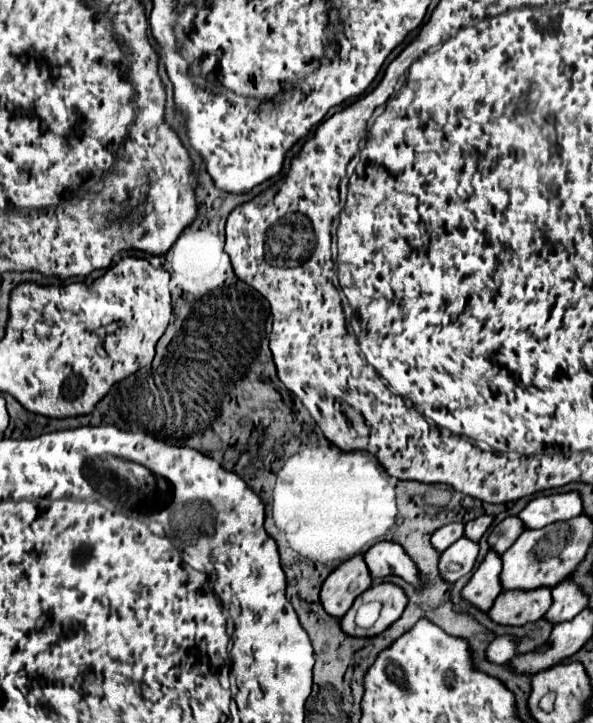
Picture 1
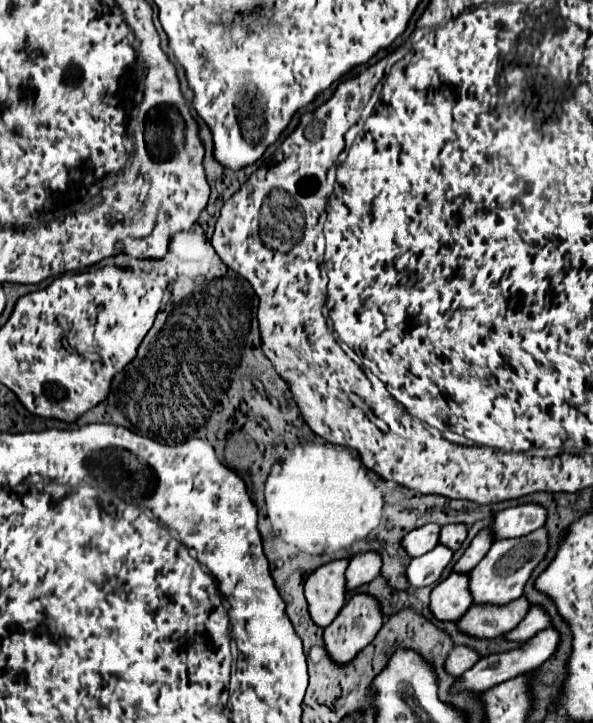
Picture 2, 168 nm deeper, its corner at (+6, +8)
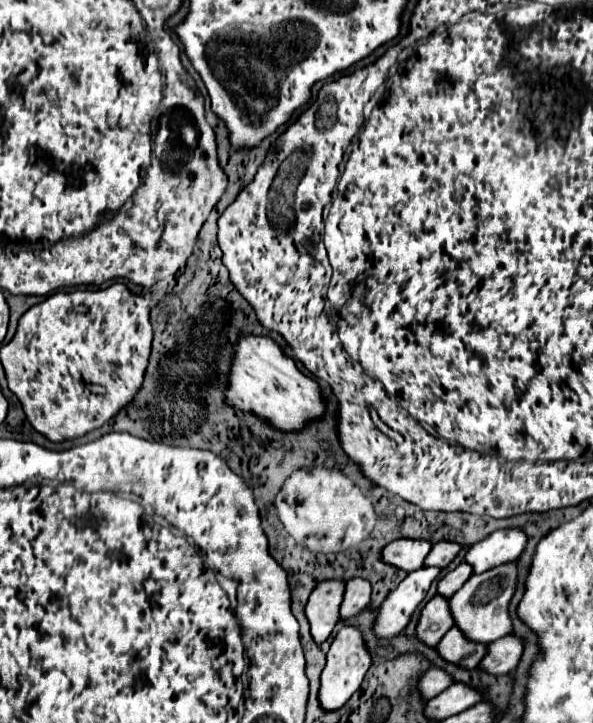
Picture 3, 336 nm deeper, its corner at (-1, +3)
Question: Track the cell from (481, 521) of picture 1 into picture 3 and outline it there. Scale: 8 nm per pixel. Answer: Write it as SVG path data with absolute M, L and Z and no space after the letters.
M440 541L432 547L432 551L428 553L424 567L438 567L444 569L460 551L460 545L452 545L452 541Z

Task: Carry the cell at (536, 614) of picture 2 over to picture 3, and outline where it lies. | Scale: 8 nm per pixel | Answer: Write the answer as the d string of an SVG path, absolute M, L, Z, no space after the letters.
M506 635L496 645L486 647L486 655L480 661L480 669L490 675L506 675L510 673L522 655L522 639L514 635Z

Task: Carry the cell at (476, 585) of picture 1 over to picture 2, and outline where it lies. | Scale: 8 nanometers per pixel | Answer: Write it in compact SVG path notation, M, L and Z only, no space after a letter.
M451 572L431 592L431 612L439 620L459 620L473 604L469 592L469 574Z

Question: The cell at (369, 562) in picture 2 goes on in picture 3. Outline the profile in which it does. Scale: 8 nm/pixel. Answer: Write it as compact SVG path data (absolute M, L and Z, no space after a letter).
M356 579L356 581L348 581L346 583L346 593L344 593L344 601L340 605L340 619L352 619L356 617L364 607L368 607L370 603L370 593L372 587L366 579Z

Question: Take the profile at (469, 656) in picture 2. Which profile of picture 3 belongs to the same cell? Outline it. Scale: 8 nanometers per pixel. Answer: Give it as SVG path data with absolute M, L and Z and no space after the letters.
M432 667L432 669L428 669L426 673L420 675L416 689L418 689L418 695L424 701L428 701L428 699L436 697L438 693L442 693L442 689L446 689L448 685L452 685L452 679L442 669Z

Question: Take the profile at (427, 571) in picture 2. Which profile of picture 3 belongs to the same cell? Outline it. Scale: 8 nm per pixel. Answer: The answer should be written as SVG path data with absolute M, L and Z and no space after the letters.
M436 567L416 569L416 573L408 573L408 577L394 591L388 593L388 597L376 609L376 621L374 621L376 639L388 641L406 629L412 613L422 603L430 583L438 573L440 569Z

